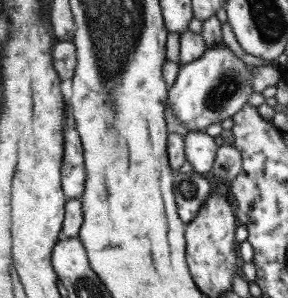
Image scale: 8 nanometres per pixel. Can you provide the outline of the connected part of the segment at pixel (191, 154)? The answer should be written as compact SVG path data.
M190 131L185 136L185 154L196 172L208 173L213 168L219 150L214 137L204 131Z

